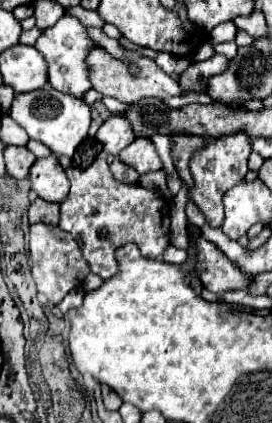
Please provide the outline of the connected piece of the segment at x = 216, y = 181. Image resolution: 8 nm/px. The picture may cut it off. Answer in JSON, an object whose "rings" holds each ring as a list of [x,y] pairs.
{"rings":[[[237,131],[233,135],[225,137],[207,137],[207,143],[193,153],[189,161],[193,185],[189,189],[189,199],[197,205],[197,209],[205,215],[209,227],[221,227],[223,225],[223,203],[221,197],[227,189],[231,189],[235,183],[245,179],[247,173],[247,161],[251,153],[251,139],[245,131]]]}

